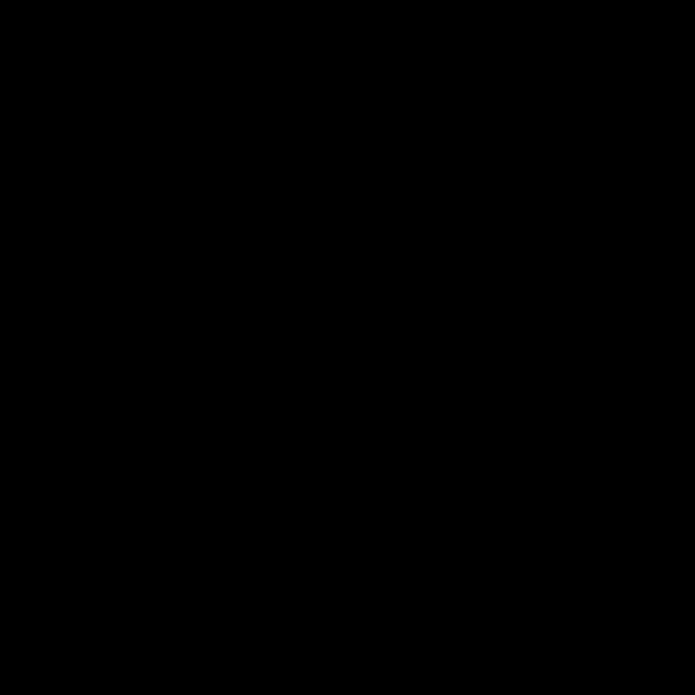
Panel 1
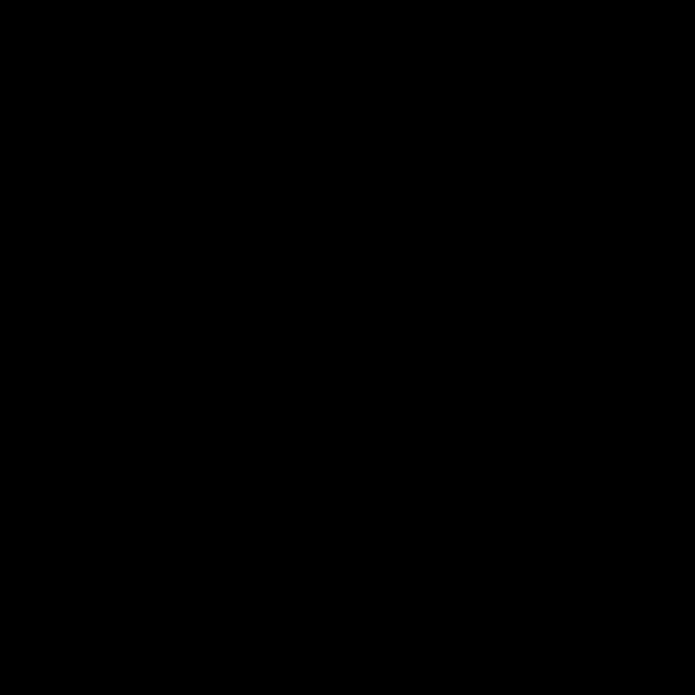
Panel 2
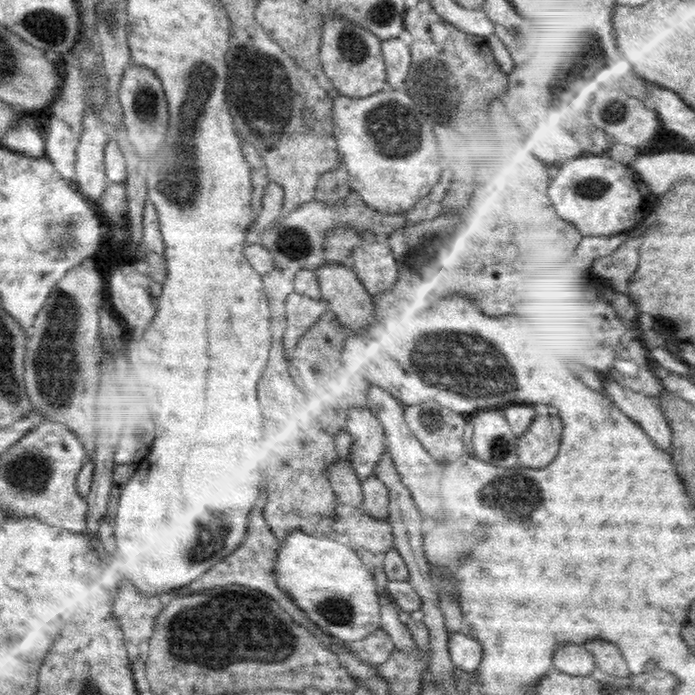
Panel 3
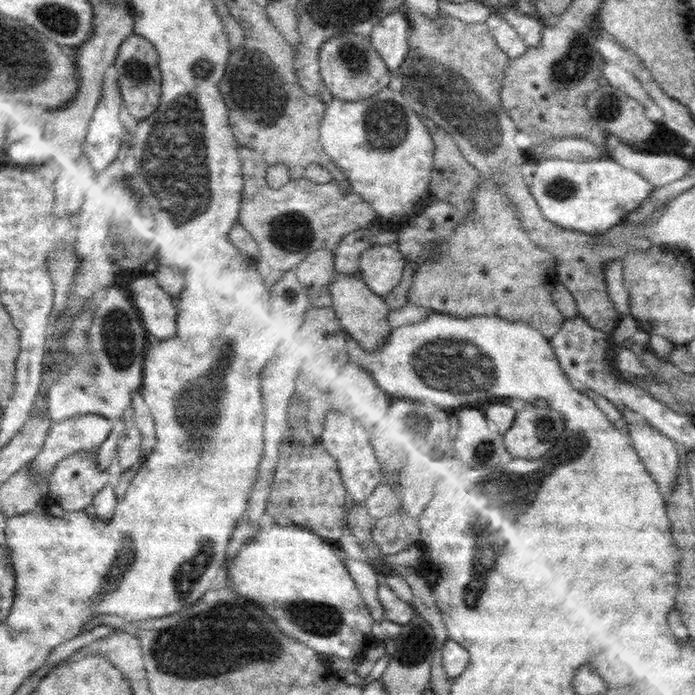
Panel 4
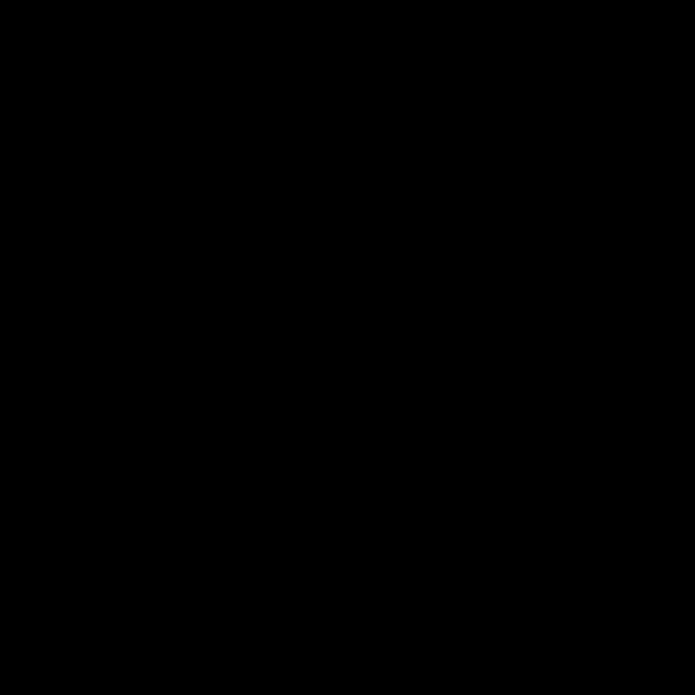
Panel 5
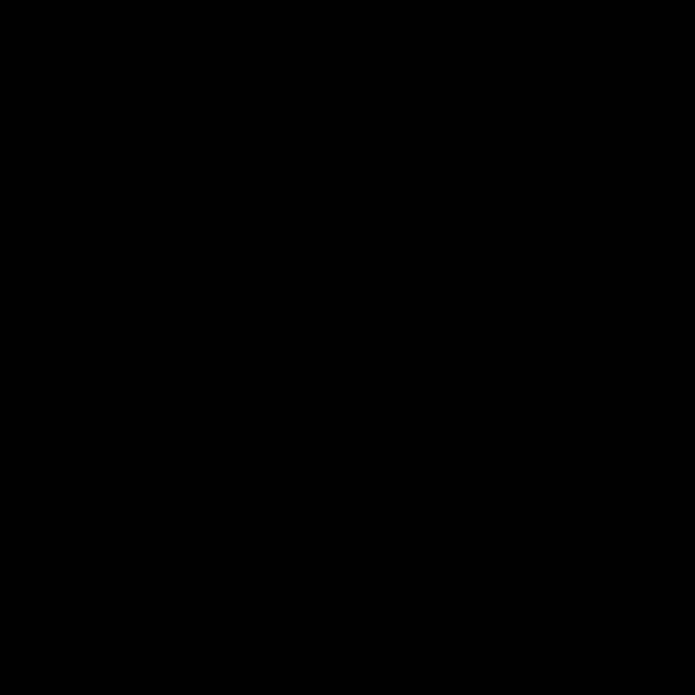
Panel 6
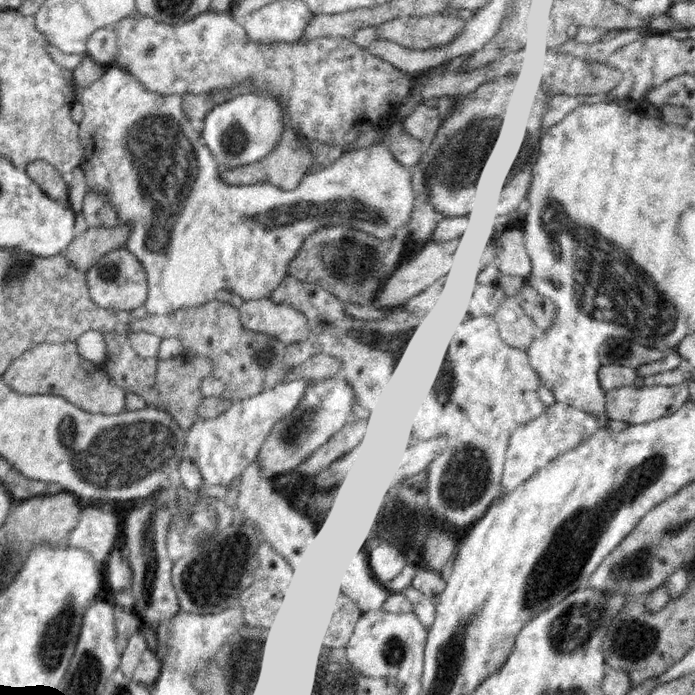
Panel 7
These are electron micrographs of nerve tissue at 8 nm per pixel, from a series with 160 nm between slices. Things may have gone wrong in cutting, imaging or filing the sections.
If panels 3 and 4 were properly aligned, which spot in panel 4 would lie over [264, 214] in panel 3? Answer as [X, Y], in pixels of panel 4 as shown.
[264, 204]

